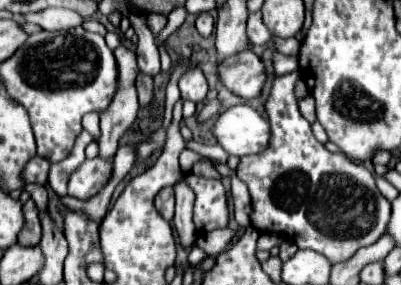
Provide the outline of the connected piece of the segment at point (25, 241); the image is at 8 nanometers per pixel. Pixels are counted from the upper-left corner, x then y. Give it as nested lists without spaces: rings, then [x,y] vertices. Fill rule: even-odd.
[[[28,199],[24,203],[24,227],[18,235],[18,245],[34,247],[34,245],[40,243],[40,235],[42,235],[42,227],[40,227],[36,205],[34,205],[32,199]]]

